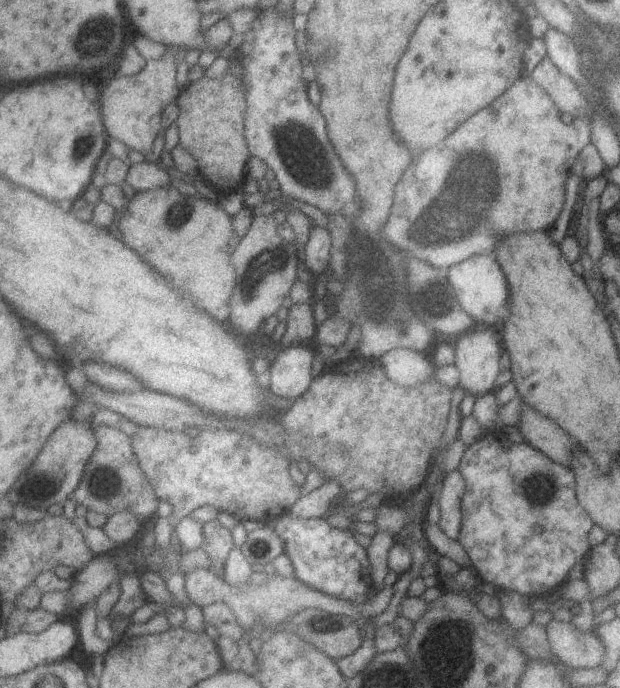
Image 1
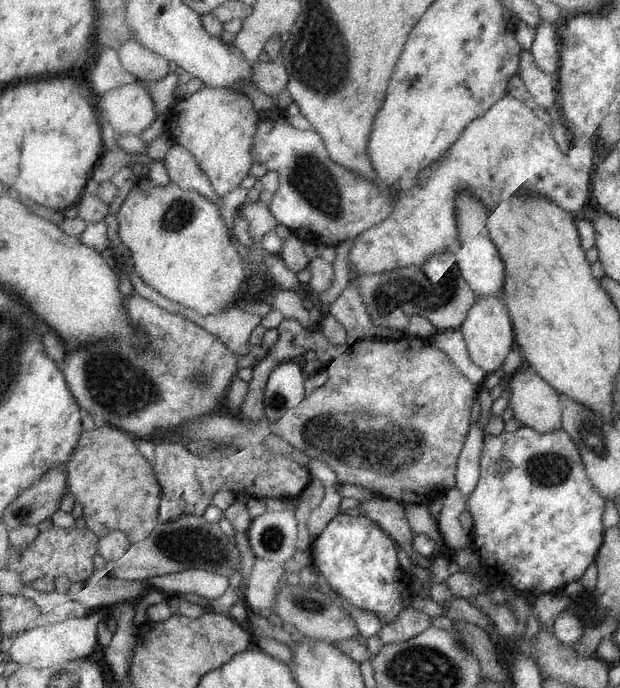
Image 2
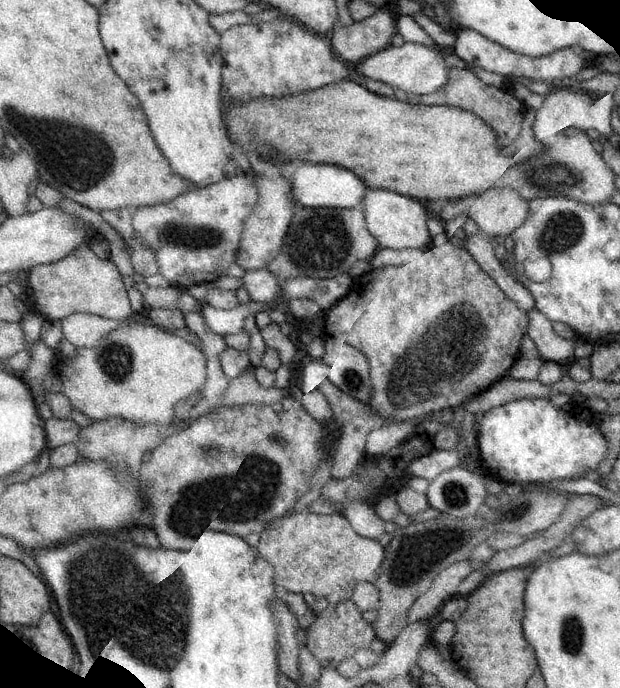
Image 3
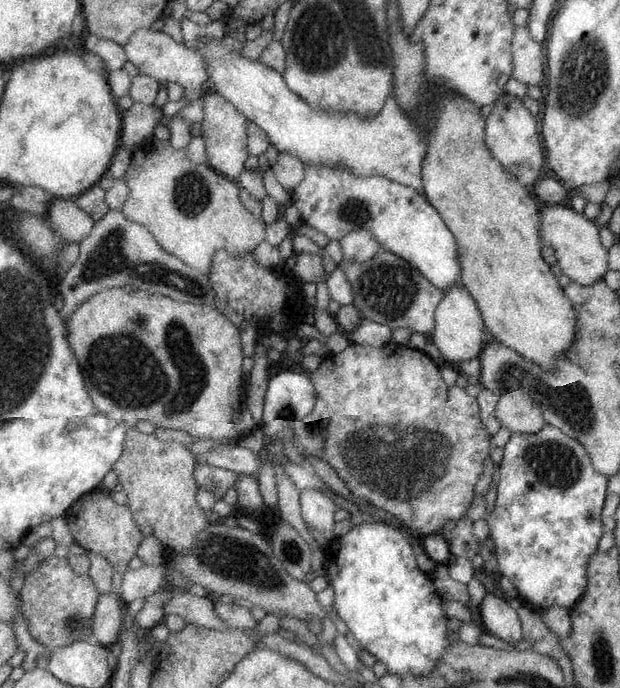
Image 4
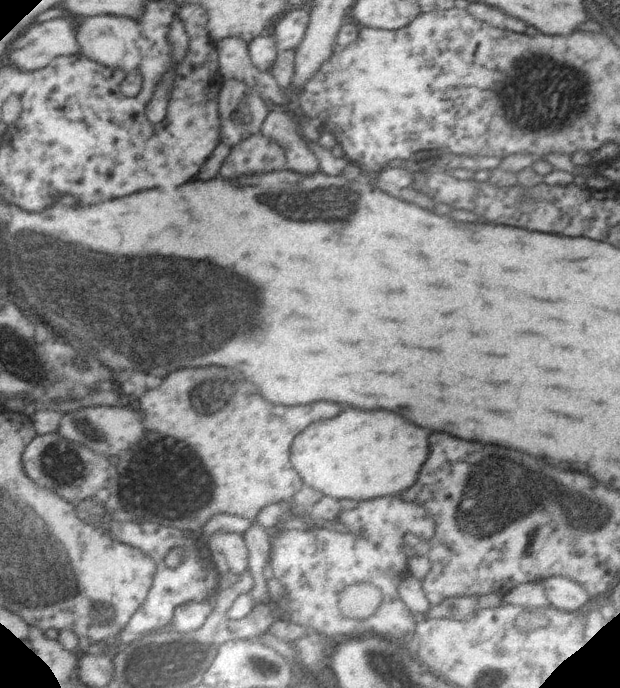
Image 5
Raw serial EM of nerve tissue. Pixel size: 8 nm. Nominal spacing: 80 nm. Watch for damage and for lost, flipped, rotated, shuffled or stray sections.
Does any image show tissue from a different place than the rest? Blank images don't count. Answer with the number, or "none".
5

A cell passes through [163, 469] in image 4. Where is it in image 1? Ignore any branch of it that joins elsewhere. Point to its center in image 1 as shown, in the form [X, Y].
[114, 481]

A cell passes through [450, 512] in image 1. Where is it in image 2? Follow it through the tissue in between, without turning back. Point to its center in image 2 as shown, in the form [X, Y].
[468, 474]

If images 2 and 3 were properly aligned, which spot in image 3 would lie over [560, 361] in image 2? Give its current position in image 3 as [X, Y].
[466, 182]

